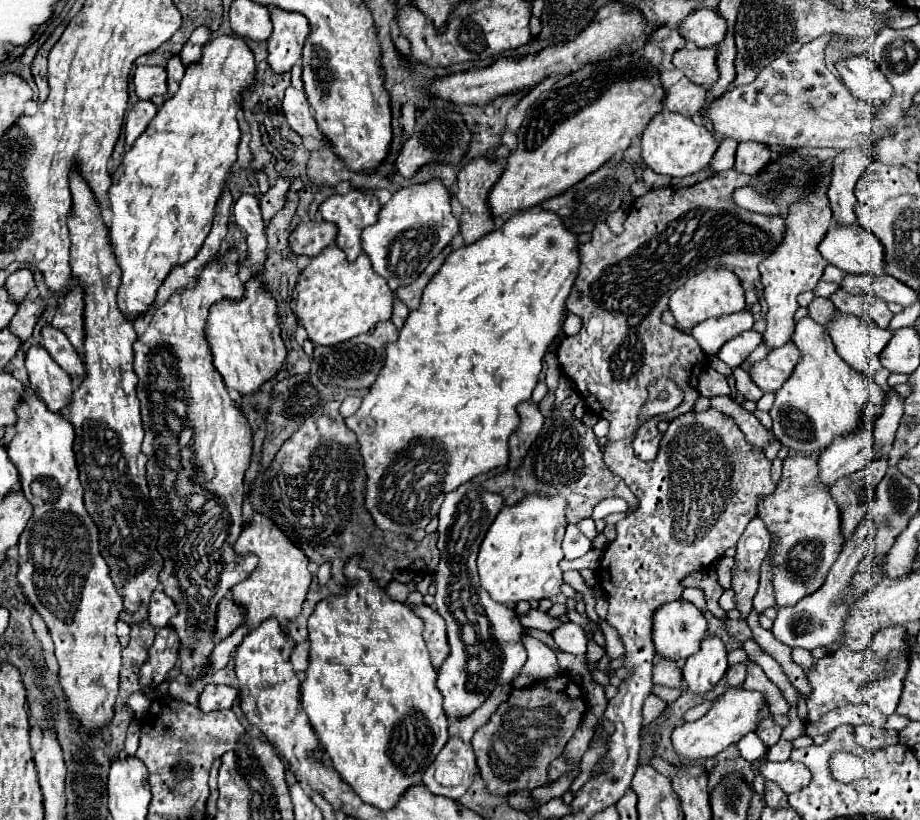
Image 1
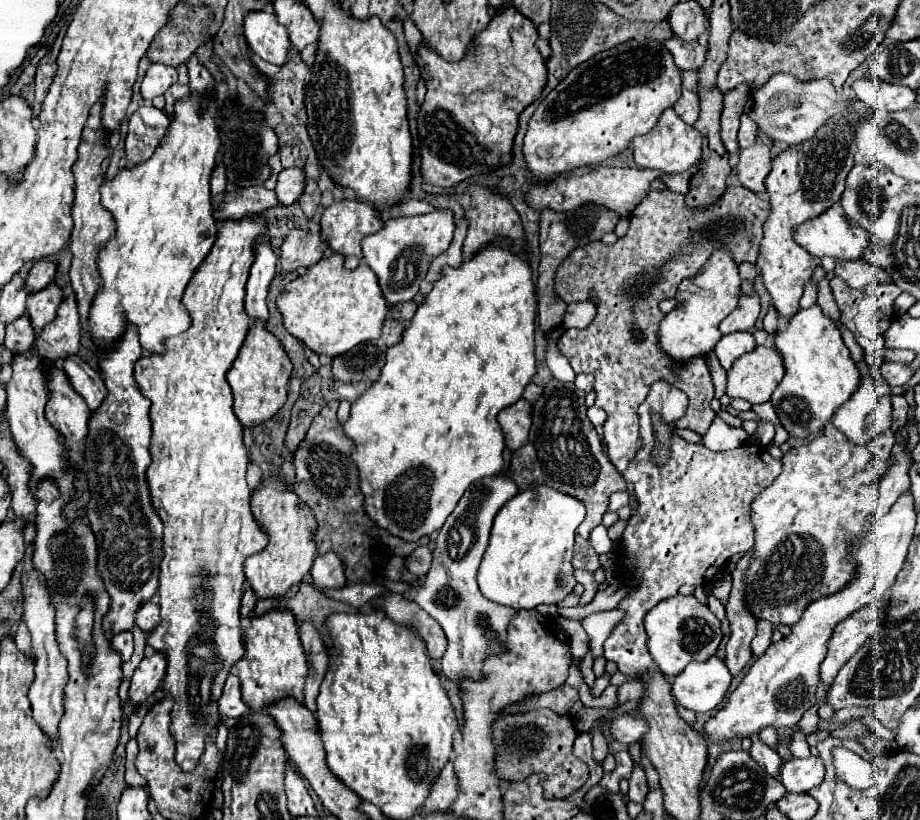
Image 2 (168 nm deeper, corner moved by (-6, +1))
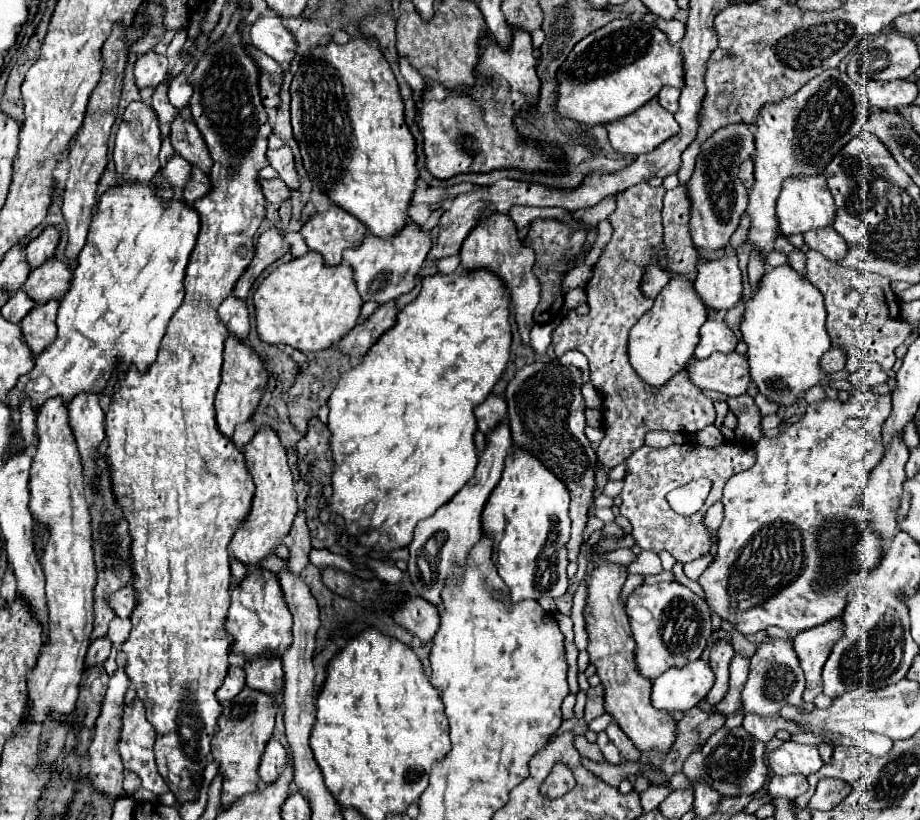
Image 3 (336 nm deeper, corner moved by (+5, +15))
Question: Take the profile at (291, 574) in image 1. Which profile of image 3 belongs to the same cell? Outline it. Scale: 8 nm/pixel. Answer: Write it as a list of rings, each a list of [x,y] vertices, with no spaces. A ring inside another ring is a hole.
[[[259,429],[255,437],[249,441],[249,445],[243,447],[245,463],[249,469],[249,475],[255,483],[255,497],[253,497],[253,509],[249,513],[249,521],[233,535],[233,541],[229,543],[231,557],[241,561],[249,567],[261,567],[261,561],[265,561],[269,555],[275,555],[275,549],[281,545],[281,541],[289,535],[293,521],[297,517],[299,505],[297,505],[297,491],[295,481],[287,465],[285,449],[279,443],[279,437],[271,429]]]

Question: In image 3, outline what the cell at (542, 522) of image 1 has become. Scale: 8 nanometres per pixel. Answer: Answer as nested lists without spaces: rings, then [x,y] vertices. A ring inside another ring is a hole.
[[[515,447],[505,459],[503,477],[493,489],[489,501],[485,503],[481,529],[483,535],[493,541],[493,561],[497,567],[499,577],[509,587],[509,601],[523,601],[523,599],[541,599],[551,597],[557,599],[567,591],[567,549],[565,543],[569,541],[569,491],[567,487],[549,473],[535,457]]]

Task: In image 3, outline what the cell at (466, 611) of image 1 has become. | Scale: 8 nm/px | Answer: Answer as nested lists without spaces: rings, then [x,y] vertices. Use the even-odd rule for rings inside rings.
[[[505,421],[501,429],[495,429],[493,433],[487,435],[487,449],[479,455],[475,475],[465,483],[465,487],[457,491],[453,499],[447,501],[443,507],[439,507],[429,519],[419,521],[415,527],[415,537],[409,545],[411,557],[407,561],[407,579],[413,585],[415,593],[433,603],[437,609],[441,609],[441,591],[445,587],[445,581],[451,577],[455,579],[463,577],[469,551],[481,539],[481,511],[503,475],[509,447],[511,447],[511,433],[509,433],[509,421]]]

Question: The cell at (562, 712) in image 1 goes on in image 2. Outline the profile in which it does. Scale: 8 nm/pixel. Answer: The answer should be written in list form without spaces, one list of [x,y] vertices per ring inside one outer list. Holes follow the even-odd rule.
[[[534,709],[522,715],[506,715],[494,723],[494,743],[498,749],[496,771],[506,781],[522,781],[532,773],[554,775],[554,797],[566,799],[576,793],[586,779],[588,767],[572,755],[572,743],[576,739],[574,723],[568,717],[560,717],[550,709]]]

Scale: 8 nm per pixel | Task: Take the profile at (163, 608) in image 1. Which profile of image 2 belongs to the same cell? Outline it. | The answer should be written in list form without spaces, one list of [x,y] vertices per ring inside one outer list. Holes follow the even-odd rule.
[[[158,595],[144,601],[140,609],[136,611],[136,627],[140,627],[144,633],[150,633],[156,623],[160,623],[160,607],[158,607]]]

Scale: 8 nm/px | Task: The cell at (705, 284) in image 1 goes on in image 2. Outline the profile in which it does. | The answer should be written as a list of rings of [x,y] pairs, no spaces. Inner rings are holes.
[[[718,249],[710,255],[708,263],[690,279],[684,279],[678,285],[676,307],[662,319],[658,327],[658,347],[676,363],[682,365],[694,357],[708,355],[718,339],[722,337],[718,325],[736,309],[740,293],[740,275],[738,265],[734,263],[728,249]]]

